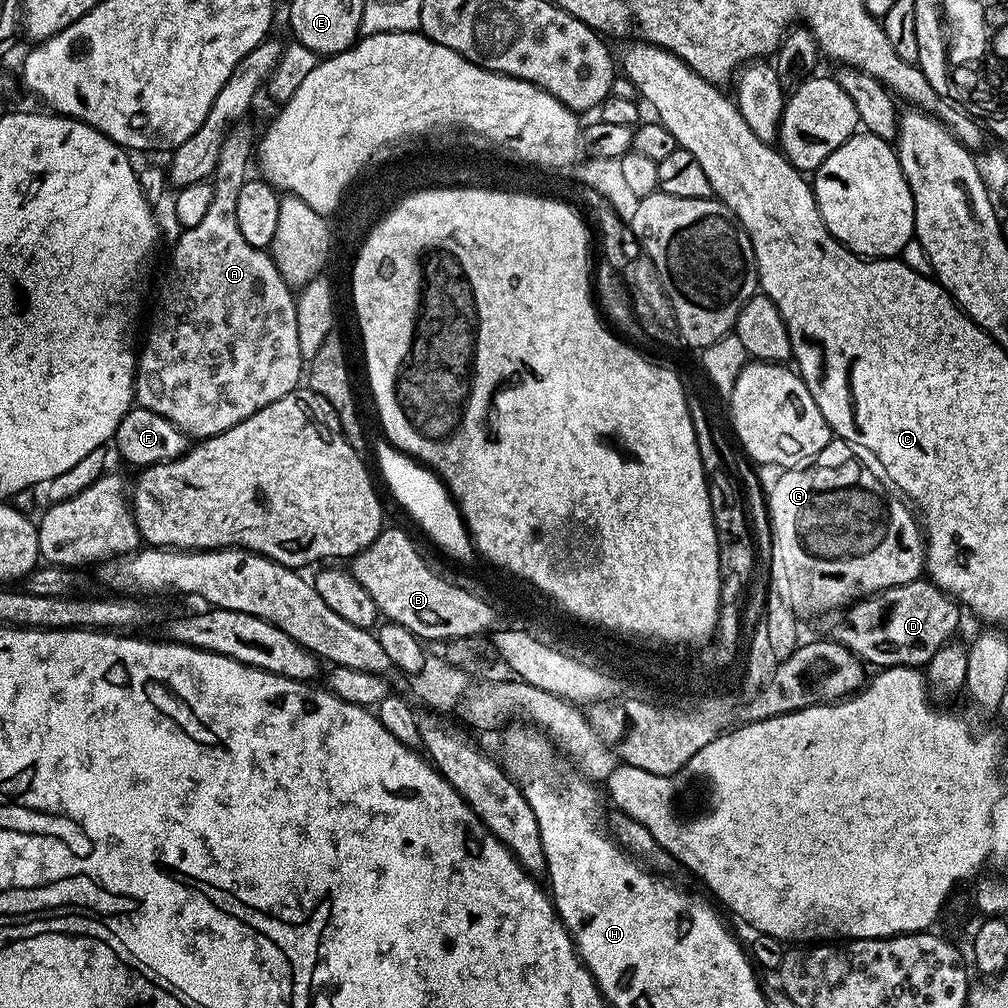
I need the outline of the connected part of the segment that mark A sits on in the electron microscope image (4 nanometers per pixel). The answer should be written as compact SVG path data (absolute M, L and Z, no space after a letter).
M248 122L232 125L222 142L216 171L210 177L213 190L210 206L207 207L206 214L203 215L202 222L199 222L198 226L185 228L179 233L181 236L177 238L176 245L172 248L172 265L169 266L168 277L160 288L160 301L156 304L156 313L152 316L148 337L145 340L143 337L136 361L135 403L146 410L154 410L154 414L162 414L162 418L174 422L174 426L181 428L190 438L217 436L220 432L230 430L230 426L238 426L238 422L250 418L250 414L262 410L262 406L270 406L270 402L278 402L278 398L283 398L285 394L290 394L301 387L302 373L306 368L306 358L298 346L298 314L293 289L288 287L282 274L278 274L278 266L273 262L271 255L263 248L250 246L250 242L246 242L246 238L242 235L242 230L238 230L238 194L242 194L242 186L250 178L248 159L251 156L253 159L254 136L252 140L251 126Z

